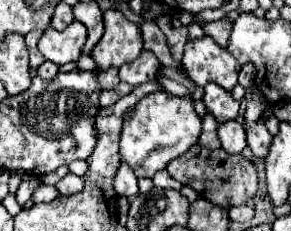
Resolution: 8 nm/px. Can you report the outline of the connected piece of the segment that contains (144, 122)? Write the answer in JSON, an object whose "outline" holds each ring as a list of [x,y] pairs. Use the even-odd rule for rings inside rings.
{"outline":[[[153,92],[139,100],[133,110],[123,116],[123,132],[119,142],[121,162],[129,164],[137,178],[153,178],[171,160],[197,144],[201,134],[201,118],[193,110],[193,100],[177,98],[169,92]]]}

